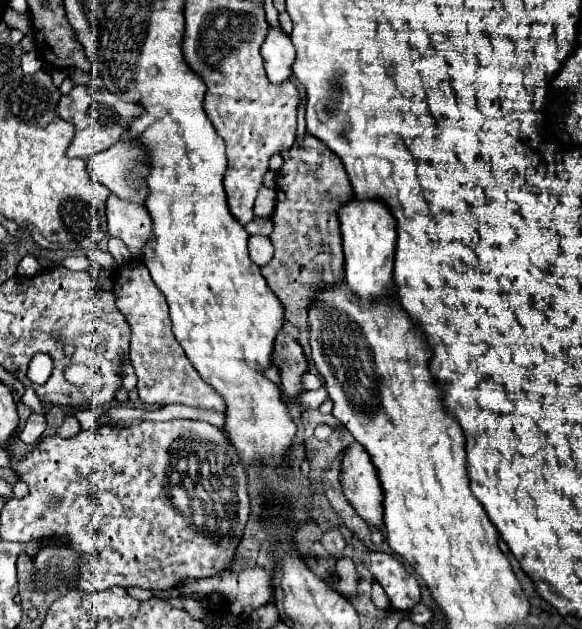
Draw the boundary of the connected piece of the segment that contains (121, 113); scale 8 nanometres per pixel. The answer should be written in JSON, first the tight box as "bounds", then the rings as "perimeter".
{"bounds":[56,86,146,160],"perimeter":[[[74,86],[68,94],[60,96],[56,106],[56,114],[62,120],[70,120],[76,126],[74,142],[70,144],[66,154],[70,158],[90,160],[90,156],[104,152],[112,144],[116,144],[120,138],[130,138],[130,130],[128,130],[130,120],[134,120],[134,116],[142,116],[142,112],[146,112],[142,106],[138,106],[136,102],[126,102],[122,98],[116,98],[112,96],[112,92],[94,90],[88,86]]]}

